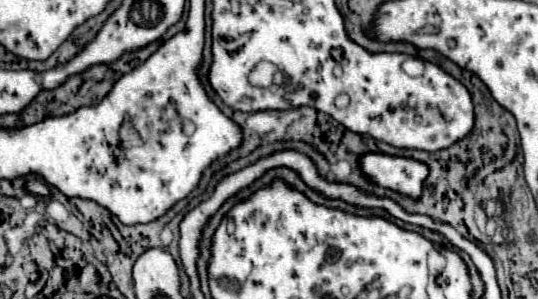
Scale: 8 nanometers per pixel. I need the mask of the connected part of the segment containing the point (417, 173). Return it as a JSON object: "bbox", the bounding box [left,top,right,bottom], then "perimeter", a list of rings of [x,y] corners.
{"bbox":[358,152,430,200],"perimeter":[[[364,152],[358,158],[360,172],[376,186],[388,188],[398,192],[400,196],[420,200],[424,180],[430,174],[428,164],[406,158],[406,156],[392,156],[382,152]]]}

